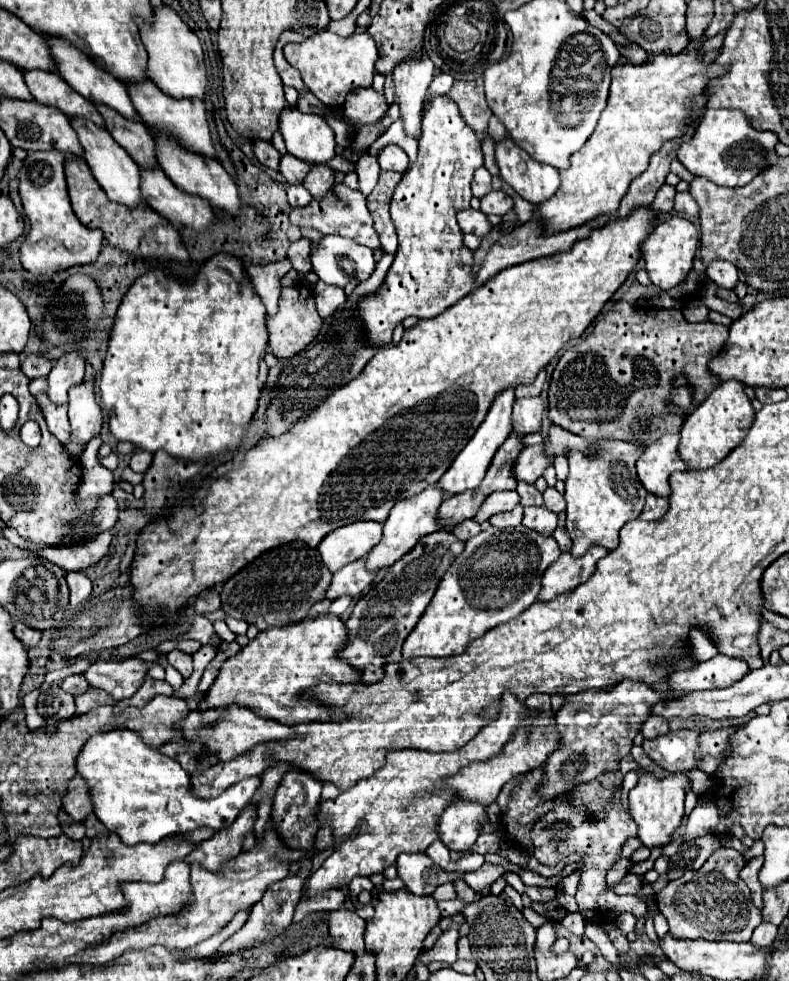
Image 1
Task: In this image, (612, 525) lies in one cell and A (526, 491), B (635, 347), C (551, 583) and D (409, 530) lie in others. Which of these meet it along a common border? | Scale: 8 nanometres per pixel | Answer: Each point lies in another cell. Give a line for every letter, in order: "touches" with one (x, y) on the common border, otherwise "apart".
A: apart
B: touches (619, 439)
C: touches (589, 548)
D: apart

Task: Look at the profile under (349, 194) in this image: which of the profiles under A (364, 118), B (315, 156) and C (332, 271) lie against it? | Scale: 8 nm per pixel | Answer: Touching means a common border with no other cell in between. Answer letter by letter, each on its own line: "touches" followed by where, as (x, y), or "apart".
A: apart
B: apart
C: touches (350, 239)

